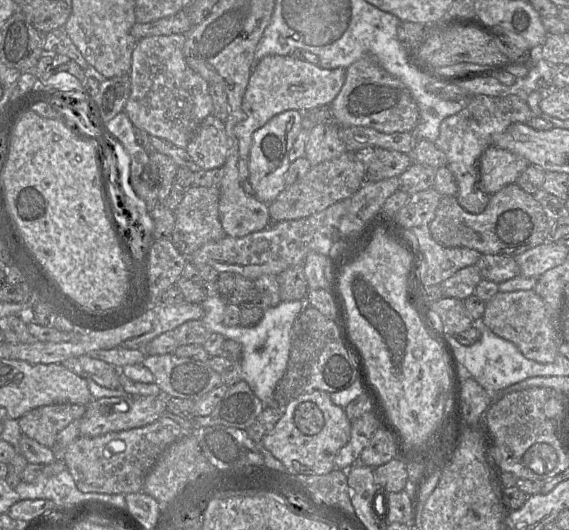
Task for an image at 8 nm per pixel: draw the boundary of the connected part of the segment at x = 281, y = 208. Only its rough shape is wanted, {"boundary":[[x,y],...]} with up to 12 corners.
{"boundary":[[355,154],[311,166],[268,204],[272,222],[318,213],[365,182]]}

